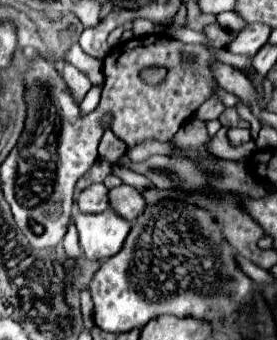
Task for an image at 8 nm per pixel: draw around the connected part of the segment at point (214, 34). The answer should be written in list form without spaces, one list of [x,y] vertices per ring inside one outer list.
[[[217,23],[205,27],[205,35],[209,37],[209,45],[211,45],[211,47],[217,47],[217,49],[227,47],[227,43],[235,37],[235,33],[229,33],[229,31],[221,29]]]

